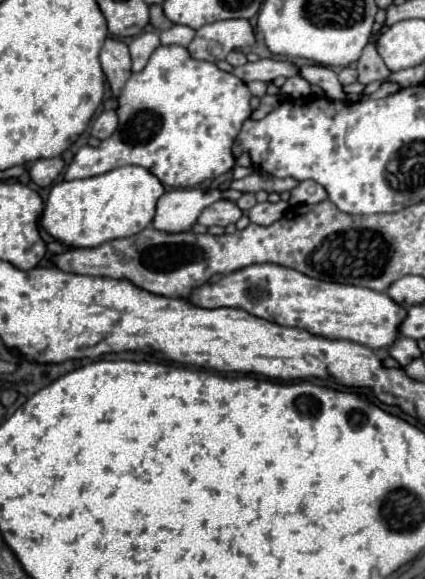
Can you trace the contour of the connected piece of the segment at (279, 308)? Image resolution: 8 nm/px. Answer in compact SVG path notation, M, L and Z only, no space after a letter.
M275 263L251 265L221 277L219 283L203 283L191 291L189 303L203 309L243 309L253 317L277 325L305 329L327 339L347 339L373 351L383 351L393 345L397 339L397 327L407 315L405 307L389 299L387 293L311 279L295 269L287 269Z

